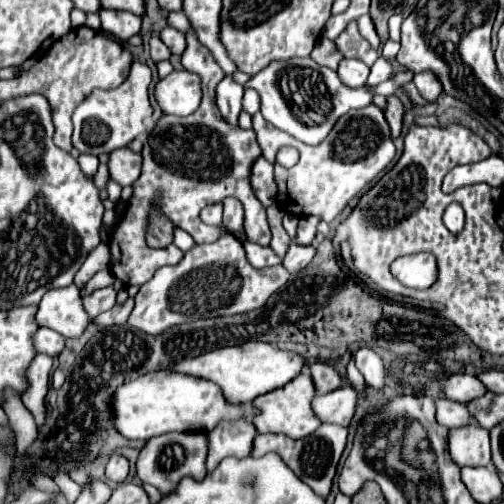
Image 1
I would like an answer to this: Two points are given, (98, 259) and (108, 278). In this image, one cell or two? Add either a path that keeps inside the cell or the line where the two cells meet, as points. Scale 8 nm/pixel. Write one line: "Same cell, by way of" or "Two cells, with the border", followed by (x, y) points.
Two cells, with the border (84, 292), (87, 280), (90, 280), (94, 275), (96, 275), (96, 273), (98, 273), (98, 271), (104, 269), (110, 270)

